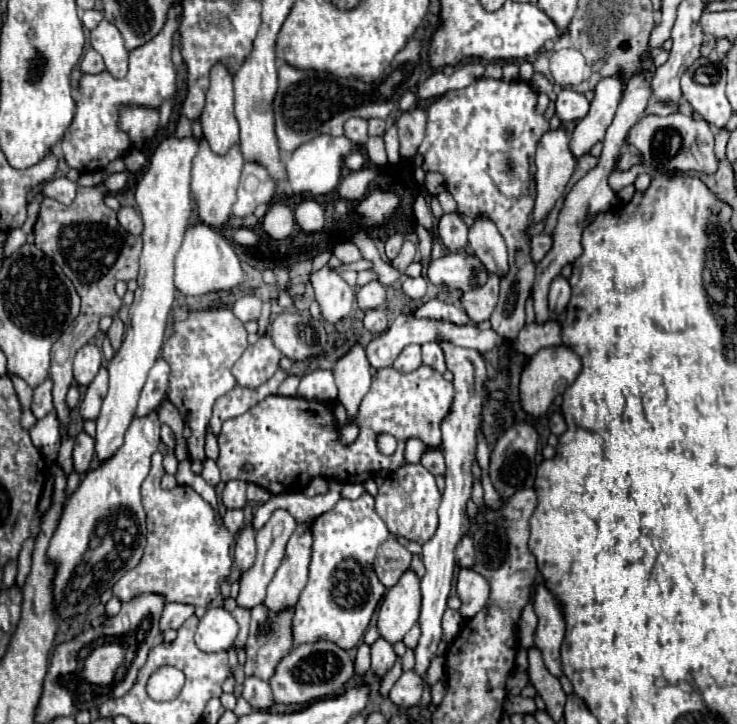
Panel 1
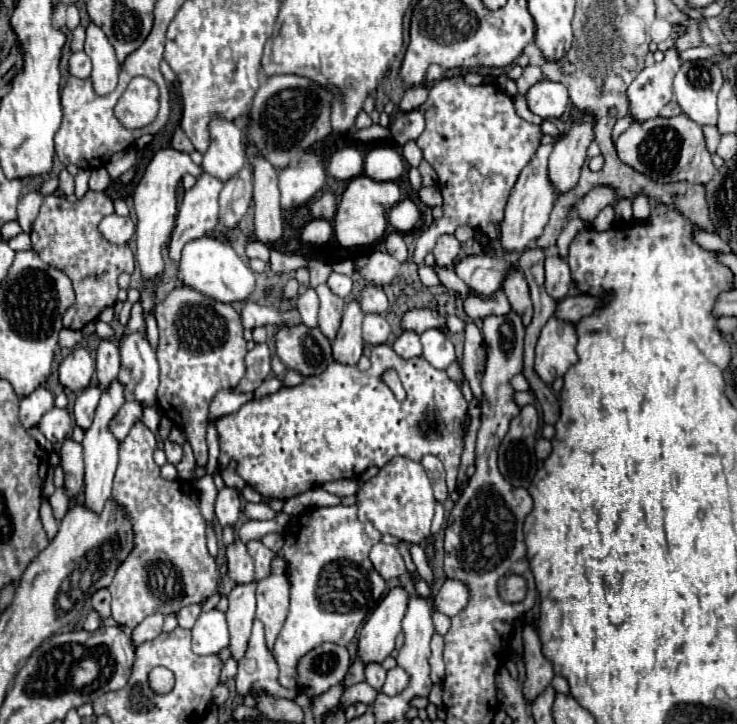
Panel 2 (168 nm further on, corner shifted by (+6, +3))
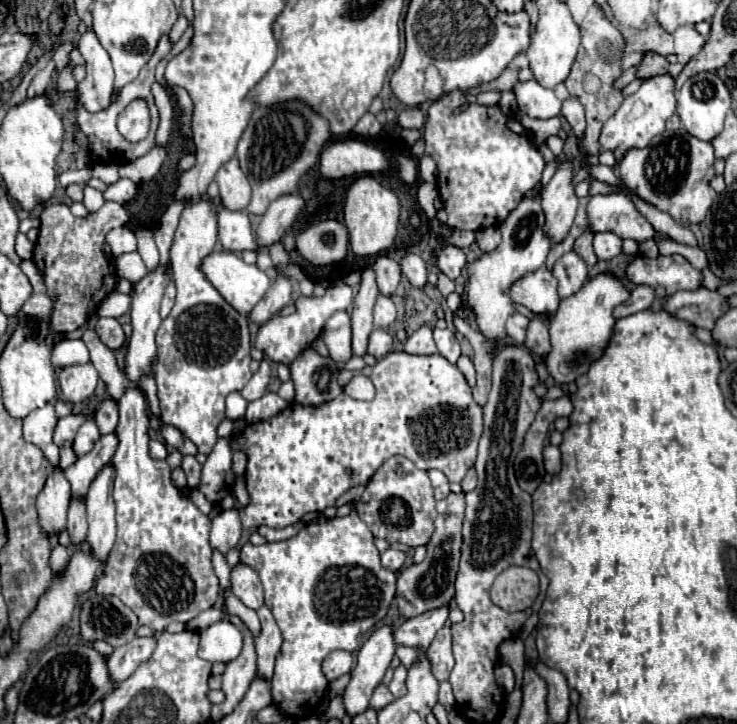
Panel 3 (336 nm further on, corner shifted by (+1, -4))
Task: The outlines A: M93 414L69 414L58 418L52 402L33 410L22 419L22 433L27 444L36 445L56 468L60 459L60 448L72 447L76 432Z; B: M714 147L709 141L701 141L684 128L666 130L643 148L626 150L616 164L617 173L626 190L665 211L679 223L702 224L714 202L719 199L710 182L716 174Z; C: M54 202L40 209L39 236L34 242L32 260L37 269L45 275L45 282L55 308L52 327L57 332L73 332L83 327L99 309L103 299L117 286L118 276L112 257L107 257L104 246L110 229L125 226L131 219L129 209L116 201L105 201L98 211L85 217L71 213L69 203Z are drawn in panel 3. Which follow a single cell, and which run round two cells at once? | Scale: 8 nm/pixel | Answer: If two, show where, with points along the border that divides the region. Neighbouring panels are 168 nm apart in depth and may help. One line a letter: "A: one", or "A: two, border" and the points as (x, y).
A: two, border (58, 418), (51, 438), (59, 448)
B: one
C: one

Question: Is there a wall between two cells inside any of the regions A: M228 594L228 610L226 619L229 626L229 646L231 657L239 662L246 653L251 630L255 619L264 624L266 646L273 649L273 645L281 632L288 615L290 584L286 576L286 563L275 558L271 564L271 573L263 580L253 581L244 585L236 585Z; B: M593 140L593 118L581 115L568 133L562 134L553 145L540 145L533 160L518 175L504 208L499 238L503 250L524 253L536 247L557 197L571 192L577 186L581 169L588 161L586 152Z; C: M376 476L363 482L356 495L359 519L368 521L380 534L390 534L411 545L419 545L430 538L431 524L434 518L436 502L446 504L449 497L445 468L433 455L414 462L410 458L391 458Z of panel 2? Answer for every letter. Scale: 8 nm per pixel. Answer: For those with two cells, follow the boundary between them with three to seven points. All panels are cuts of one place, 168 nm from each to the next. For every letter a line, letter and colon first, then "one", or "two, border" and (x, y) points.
A: two, border (257, 581), (255, 587), (255, 618)
B: two, border (553, 145), (547, 159), (547, 176), (557, 196)
C: two, border (421, 461), (421, 466), (431, 484), (432, 495), (437, 501)

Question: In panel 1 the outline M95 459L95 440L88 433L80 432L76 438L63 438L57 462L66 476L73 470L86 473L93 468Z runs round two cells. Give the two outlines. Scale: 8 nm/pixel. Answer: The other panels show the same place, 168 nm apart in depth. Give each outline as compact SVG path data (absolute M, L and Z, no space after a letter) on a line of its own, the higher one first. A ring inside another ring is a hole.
M85 432L78 433L73 450L73 470L80 474L86 473L93 468L95 459L94 438Z
M67 437L63 438L60 446L60 452L58 452L57 462L64 470L65 475L70 475L73 471L73 450L74 450L75 438Z

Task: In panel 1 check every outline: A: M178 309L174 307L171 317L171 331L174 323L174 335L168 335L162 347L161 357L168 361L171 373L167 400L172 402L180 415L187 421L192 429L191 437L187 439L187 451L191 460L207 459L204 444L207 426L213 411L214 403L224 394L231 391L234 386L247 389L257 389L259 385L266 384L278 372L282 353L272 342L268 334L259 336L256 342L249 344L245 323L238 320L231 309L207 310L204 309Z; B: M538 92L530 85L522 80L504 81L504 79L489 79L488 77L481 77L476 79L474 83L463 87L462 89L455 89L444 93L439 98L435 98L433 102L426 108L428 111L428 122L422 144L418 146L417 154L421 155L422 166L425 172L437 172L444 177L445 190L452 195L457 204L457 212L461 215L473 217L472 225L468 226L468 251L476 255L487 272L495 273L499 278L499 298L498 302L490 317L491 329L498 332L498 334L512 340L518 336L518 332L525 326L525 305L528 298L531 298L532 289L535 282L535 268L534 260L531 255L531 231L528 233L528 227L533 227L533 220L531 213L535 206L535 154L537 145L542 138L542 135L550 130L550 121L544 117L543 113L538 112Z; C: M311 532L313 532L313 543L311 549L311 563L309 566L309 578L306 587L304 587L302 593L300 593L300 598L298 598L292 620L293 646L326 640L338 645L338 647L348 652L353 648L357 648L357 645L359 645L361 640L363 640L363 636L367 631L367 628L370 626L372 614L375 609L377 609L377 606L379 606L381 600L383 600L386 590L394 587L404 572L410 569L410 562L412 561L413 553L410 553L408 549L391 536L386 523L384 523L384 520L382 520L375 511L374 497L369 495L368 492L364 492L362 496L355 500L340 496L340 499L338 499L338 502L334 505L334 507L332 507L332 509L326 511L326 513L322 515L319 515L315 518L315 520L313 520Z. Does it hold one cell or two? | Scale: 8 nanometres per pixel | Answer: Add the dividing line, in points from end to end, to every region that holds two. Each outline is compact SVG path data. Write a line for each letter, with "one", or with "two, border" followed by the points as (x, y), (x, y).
A: two, border (248, 343), (230, 370), (236, 385)
B: two, border (473, 218), (476, 215), (487, 216), (494, 223), (505, 242), (508, 270), (499, 278)
C: two, border (391, 536), (377, 547), (372, 561), (373, 571), (379, 582), (386, 589)

